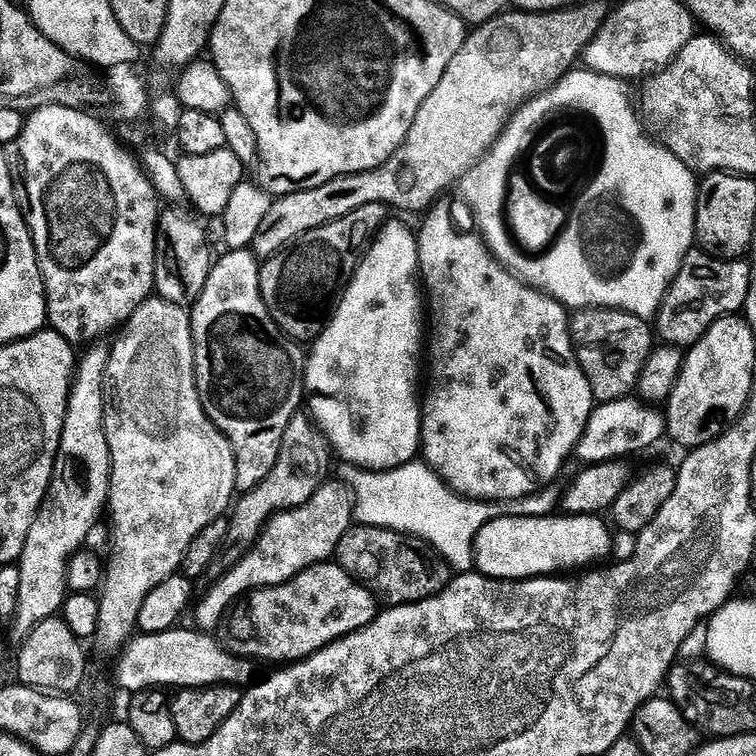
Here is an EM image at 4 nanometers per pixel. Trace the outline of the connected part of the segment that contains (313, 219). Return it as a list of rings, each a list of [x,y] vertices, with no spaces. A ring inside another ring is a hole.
[[[592,4],[589,8],[573,6],[555,12],[505,10],[490,22],[473,27],[465,35],[464,45],[458,54],[450,58],[450,66],[446,66],[438,86],[430,90],[426,102],[422,102],[418,114],[414,114],[414,122],[402,146],[398,146],[393,156],[369,172],[346,174],[310,190],[298,190],[294,194],[275,197],[270,214],[262,218],[262,226],[258,226],[258,234],[254,234],[250,249],[252,255],[257,258],[272,256],[302,234],[318,230],[318,226],[326,226],[338,218],[346,218],[346,214],[354,214],[354,210],[362,210],[362,206],[382,204],[392,210],[397,208],[400,212],[420,213],[431,209],[447,188],[454,187],[456,183],[457,187],[465,174],[492,149],[508,121],[524,104],[550,91],[564,75],[577,67],[584,49],[599,34],[605,19],[606,12]]]

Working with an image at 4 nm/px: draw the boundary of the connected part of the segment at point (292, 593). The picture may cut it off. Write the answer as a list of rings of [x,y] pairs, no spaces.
[[[335,562],[315,564],[305,572],[300,572],[292,580],[280,584],[277,588],[261,588],[239,601],[230,613],[227,621],[229,640],[227,647],[238,656],[246,656],[253,662],[259,660],[288,660],[284,662],[299,662],[307,660],[315,652],[327,648],[335,640],[361,631],[375,621],[378,615],[377,597],[369,592],[364,585],[359,584],[346,570],[342,570]]]

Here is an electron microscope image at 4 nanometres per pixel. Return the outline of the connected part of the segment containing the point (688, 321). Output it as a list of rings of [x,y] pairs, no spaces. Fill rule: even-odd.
[[[703,250],[686,254],[674,282],[669,286],[658,313],[658,332],[669,344],[689,349],[697,344],[708,327],[723,316],[735,316],[747,305],[750,282],[754,272],[747,259],[718,260]]]

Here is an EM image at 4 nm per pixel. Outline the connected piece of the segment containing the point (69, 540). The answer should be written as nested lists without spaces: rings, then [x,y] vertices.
[[[88,350],[85,356],[79,361],[75,377],[72,381],[72,393],[68,399],[68,409],[66,410],[66,422],[62,426],[62,438],[60,439],[60,445],[58,446],[58,454],[56,455],[56,461],[54,462],[54,474],[50,478],[50,486],[48,487],[48,493],[46,498],[42,502],[40,512],[34,518],[34,526],[30,526],[30,534],[26,538],[26,546],[24,552],[20,555],[18,561],[18,567],[20,569],[20,610],[18,613],[19,619],[25,620],[28,626],[39,624],[41,620],[49,620],[52,616],[57,615],[63,609],[66,597],[69,595],[68,590],[68,577],[64,575],[68,571],[68,562],[72,559],[72,556],[81,551],[85,547],[84,544],[88,540],[88,535],[92,532],[92,527],[96,524],[96,519],[99,516],[105,515],[108,507],[108,487],[110,486],[110,474],[112,473],[112,459],[110,458],[110,446],[106,442],[106,430],[104,429],[104,389],[106,387],[106,377],[108,374],[108,352],[102,350],[102,352],[92,352],[96,350]]]

